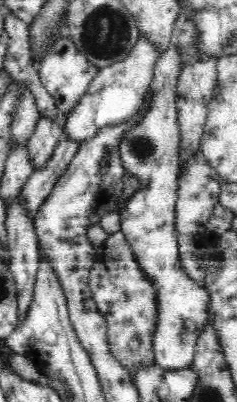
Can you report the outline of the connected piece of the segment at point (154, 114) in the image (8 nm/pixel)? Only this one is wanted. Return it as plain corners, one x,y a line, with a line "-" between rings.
172,42
167,51
159,56
155,65
153,82
151,83
150,108
146,108
144,118
130,126
120,140
120,160
126,172
134,175
140,183
140,190
134,192
124,205
117,211
120,215
120,231
126,237
134,258
138,261
140,269
150,278
157,292
158,322
154,330
153,348
155,363
160,369
186,369
197,356
197,340
209,326
211,314
209,313
210,295
201,283
190,278
182,266
180,251
178,250
178,231
176,229
176,210
178,198
179,173
181,172
180,131
178,111
176,106
176,87
181,72
180,47

